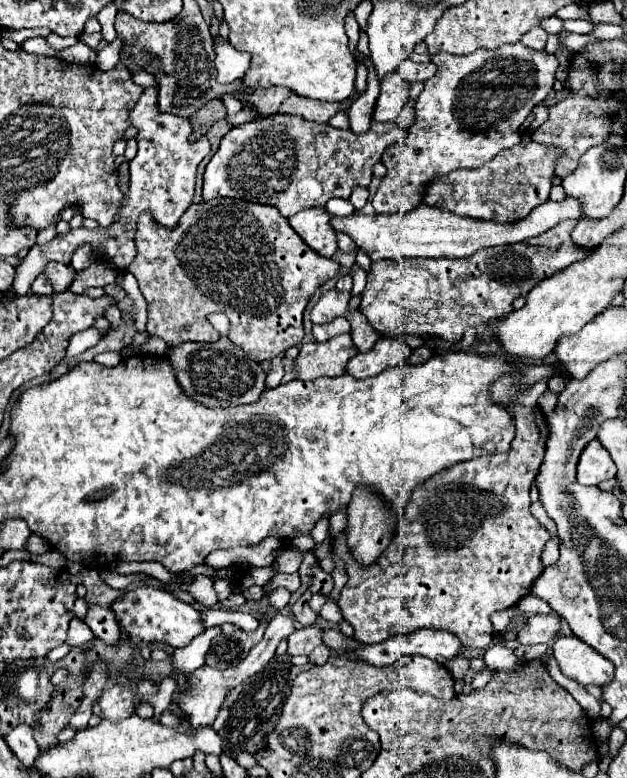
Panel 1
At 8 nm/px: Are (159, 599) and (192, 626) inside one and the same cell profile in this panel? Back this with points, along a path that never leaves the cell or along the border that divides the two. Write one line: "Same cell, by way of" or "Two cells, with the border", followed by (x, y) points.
Same cell, by way of (176, 624)

